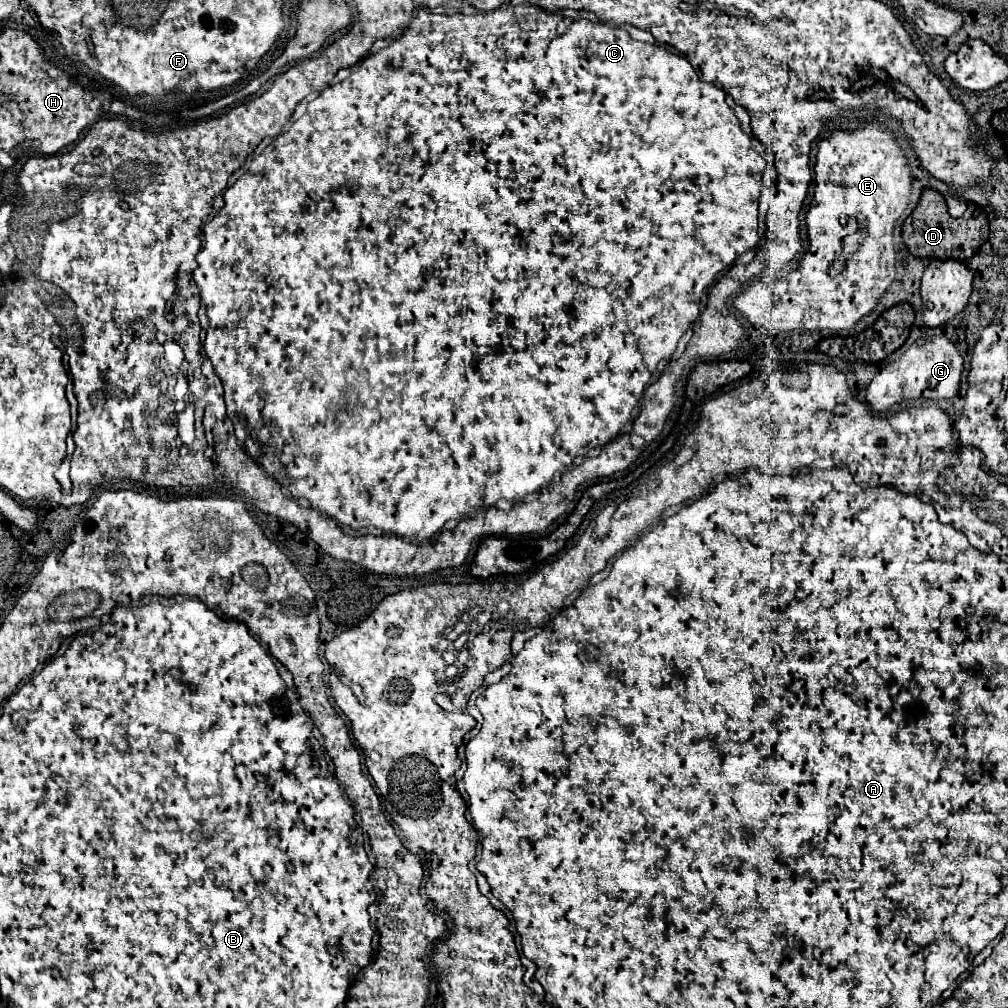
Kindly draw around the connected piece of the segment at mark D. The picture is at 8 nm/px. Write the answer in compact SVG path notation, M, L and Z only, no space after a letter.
M929 187L923 189L917 207L903 223L903 241L907 249L915 257L925 257L925 259L967 261L987 239L989 239L989 225L987 225L987 215L981 207L969 203L965 213L955 219L947 211L945 197Z

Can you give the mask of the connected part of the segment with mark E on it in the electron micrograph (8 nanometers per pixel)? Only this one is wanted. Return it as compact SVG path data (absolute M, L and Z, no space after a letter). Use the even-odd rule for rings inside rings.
M869 123L869 125L865 125L865 127L861 127L861 129L857 129L857 131L853 131L853 133L847 133L847 131L835 131L833 135L829 135L829 137L825 137L825 139L821 139L819 141L819 153L817 153L817 157L819 157L819 161L815 163L815 187L813 193L813 201L811 201L811 207L809 207L809 211L807 211L807 235L809 235L809 249L806 249L804 253L801 249L801 253L797 255L797 259L793 259L791 263L789 263L788 267L785 270L785 267L779 271L771 271L771 269L766 268L762 274L753 279L751 282L746 283L742 286L741 290L731 297L732 305L738 311L743 313L743 317L746 318L753 327L756 329L762 328L767 329L767 331L771 331L771 333L781 333L781 331L792 331L792 330L830 330L833 332L840 331L851 331L855 327L855 323L863 317L863 315L867 315L875 305L877 305L877 299L887 291L887 287L893 283L893 279L895 279L895 249L893 249L893 229L897 218L900 218L903 214L904 210L908 205L908 199L911 194L911 170L907 169L907 161L905 161L905 157L903 157L903 153L901 153L901 149L895 145L895 141L893 141L893 137L887 133L887 131L883 131L881 127L879 127L879 123ZM841 215L847 215L847 223L845 225L841 225L841 221L839 221L839 217ZM857 227L865 227L863 229L863 241L859 243L859 249L845 261L845 267L839 271L839 273L835 273L835 275L831 275L829 273L829 269L833 269L833 265L835 265L835 261L843 255L843 247L845 247L845 237L849 237L849 235L853 235L855 231L857 231Z

